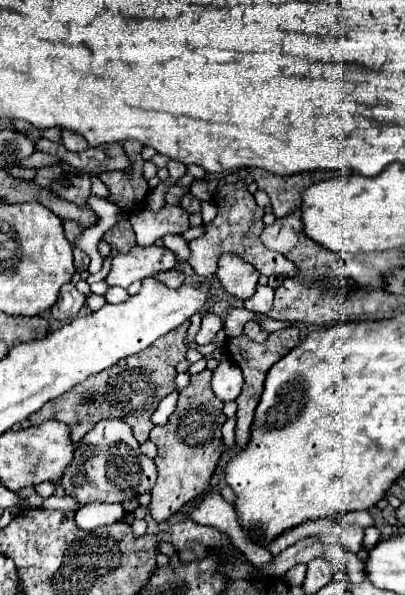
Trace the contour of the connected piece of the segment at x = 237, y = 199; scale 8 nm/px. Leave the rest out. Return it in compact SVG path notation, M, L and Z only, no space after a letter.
M238 181L238 183L232 183L232 185L224 185L218 195L214 197L214 203L218 207L218 215L212 223L206 225L206 235L196 239L196 241L190 241L190 251L192 251L192 257L190 257L190 265L194 269L194 273L198 277L212 277L216 273L216 263L218 263L218 257L222 253L236 253L238 257L242 257L244 261L248 261L258 273L262 275L284 275L284 277L294 277L296 275L296 267L292 261L288 261L286 257L282 257L280 253L274 253L274 251L268 251L262 241L260 241L260 233L264 229L264 223L262 223L262 215L264 215L264 209L256 205L252 193L248 191L246 183L244 181Z

